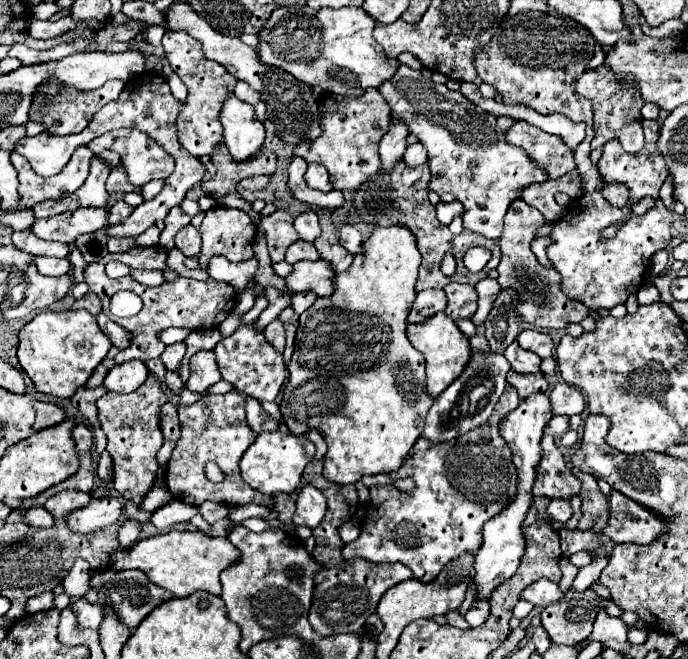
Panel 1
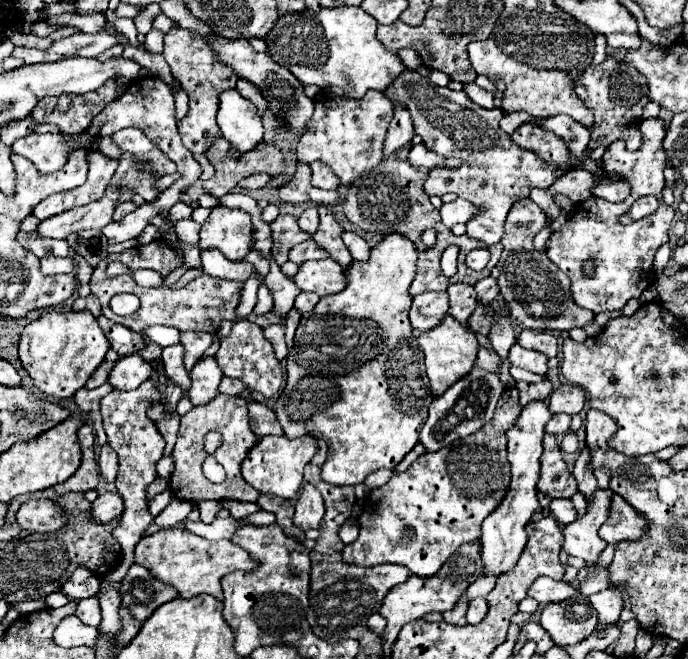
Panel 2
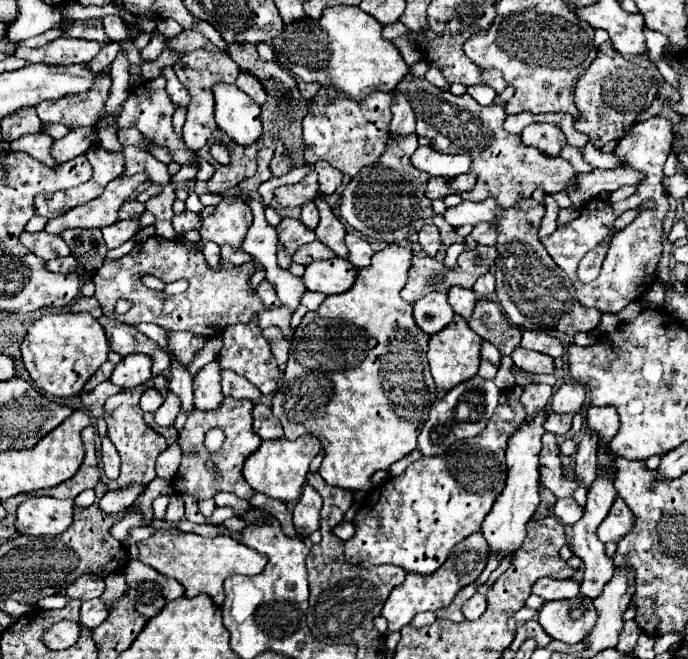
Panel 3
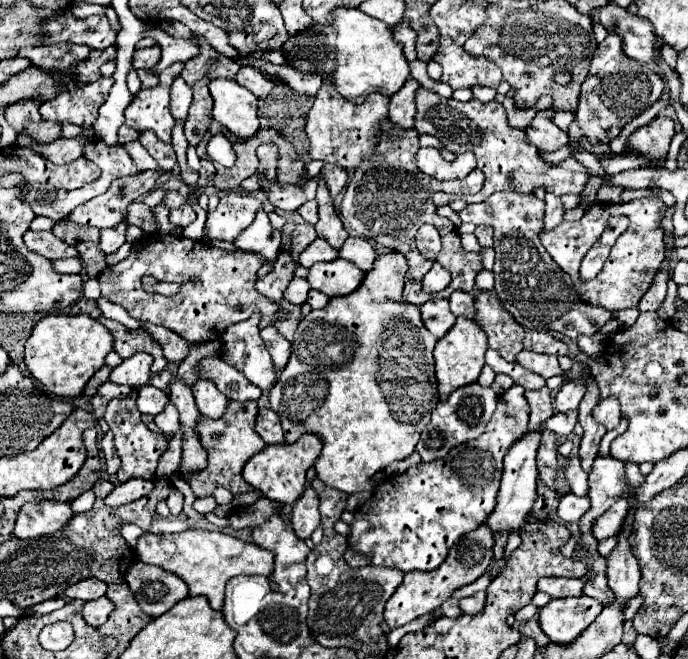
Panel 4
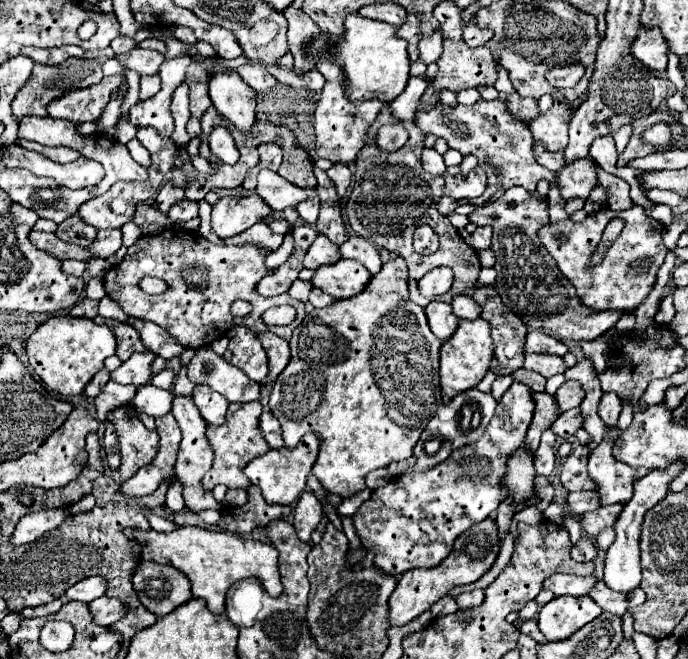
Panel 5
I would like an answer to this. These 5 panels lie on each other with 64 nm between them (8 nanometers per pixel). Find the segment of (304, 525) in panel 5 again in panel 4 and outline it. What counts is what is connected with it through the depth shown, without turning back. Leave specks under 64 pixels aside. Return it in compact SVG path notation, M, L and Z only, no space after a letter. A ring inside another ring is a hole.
M308 486L304 490L304 494L300 496L300 500L296 500L294 508L292 508L292 524L294 524L294 532L300 540L310 538L310 534L318 528L320 524L320 498L316 494L316 490L312 486Z

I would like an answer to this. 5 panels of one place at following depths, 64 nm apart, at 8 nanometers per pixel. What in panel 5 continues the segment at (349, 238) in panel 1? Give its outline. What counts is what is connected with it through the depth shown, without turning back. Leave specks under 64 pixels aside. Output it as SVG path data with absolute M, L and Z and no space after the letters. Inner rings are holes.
M360 236L348 238L340 246L340 254L342 254L342 258L352 258L352 260L362 262L372 274L380 272L380 268L382 268L382 260L380 260L378 250L368 240L364 240Z

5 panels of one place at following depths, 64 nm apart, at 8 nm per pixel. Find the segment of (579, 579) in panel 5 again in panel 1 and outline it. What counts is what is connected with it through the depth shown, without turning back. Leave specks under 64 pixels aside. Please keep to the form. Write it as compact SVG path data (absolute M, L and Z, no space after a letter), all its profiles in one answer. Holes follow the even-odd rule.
M540 578L536 580L534 584L530 584L524 592L522 592L522 598L532 602L534 606L548 606L552 602L558 602L564 598L564 592L558 588L556 582L552 580L546 580L546 578Z

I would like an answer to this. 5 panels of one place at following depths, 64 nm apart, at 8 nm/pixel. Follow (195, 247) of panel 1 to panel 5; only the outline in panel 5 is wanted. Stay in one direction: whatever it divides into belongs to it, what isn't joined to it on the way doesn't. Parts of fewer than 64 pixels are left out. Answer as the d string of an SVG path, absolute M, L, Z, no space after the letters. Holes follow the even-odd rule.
M182 198L176 204L172 204L172 208L168 210L168 216L174 224L180 224L184 220L190 220L192 216L198 216L198 202Z

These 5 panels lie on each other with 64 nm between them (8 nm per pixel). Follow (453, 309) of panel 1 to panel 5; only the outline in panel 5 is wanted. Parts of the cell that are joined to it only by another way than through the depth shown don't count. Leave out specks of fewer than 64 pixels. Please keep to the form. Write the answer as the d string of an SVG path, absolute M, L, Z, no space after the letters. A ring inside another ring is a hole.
M456 296L452 300L452 308L454 308L454 314L464 320L476 320L480 318L480 312L482 312L482 308L474 302L472 296Z

